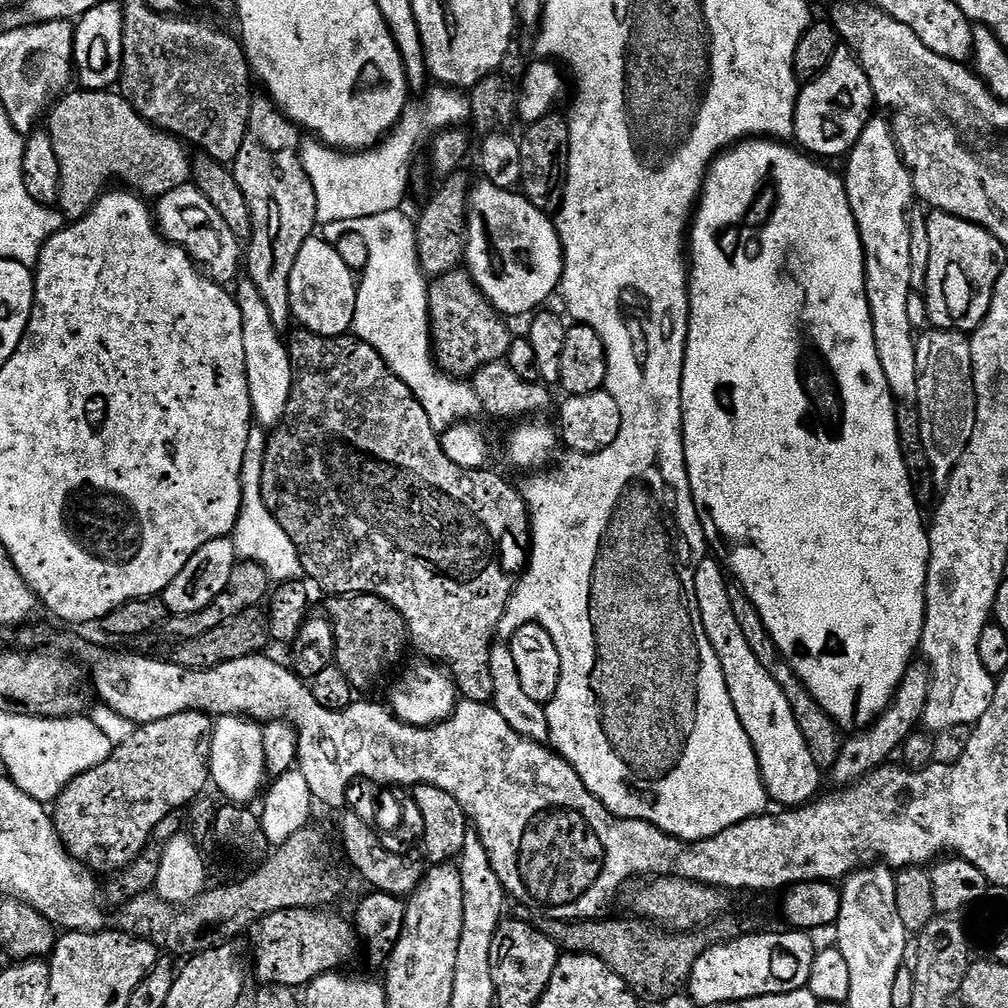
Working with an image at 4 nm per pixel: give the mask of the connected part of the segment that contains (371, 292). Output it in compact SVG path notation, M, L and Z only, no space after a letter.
M397 210L394 212L387 212L386 214L374 214L370 218L354 218L346 222L334 222L330 225L333 233L339 234L342 232L353 232L354 234L362 234L362 238L366 238L366 246L370 250L370 258L366 262L362 275L358 280L357 290L357 308L354 310L353 324L351 331L354 333L357 340L366 342L370 346L374 346L374 350L378 350L378 354L386 362L388 369L393 372L398 378L402 378L402 382L406 382L406 386L410 386L410 390L414 394L414 398L418 398L418 402L422 402L422 410L426 410L426 418L430 418L430 426L434 426L437 434L443 434L447 428L452 428L456 424L463 424L465 422L479 421L479 416L485 415L484 407L478 394L472 389L471 383L467 379L449 376L448 373L440 369L439 364L434 359L434 345L432 343L432 334L430 325L428 323L428 285L429 281L426 279L424 272L420 269L420 259L416 250L416 225L413 217L403 216L403 211Z

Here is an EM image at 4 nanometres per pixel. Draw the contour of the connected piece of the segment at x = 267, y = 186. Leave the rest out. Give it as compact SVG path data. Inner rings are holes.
M271 98L263 99L253 99L246 126L246 138L242 138L242 150L238 150L234 175L238 189L245 195L252 223L252 237L246 244L246 276L254 282L254 286L258 286L262 302L266 302L266 310L270 310L270 319L274 321L276 329L284 334L289 331L288 323L292 324L294 320L290 304L290 272L294 267L298 250L301 250L302 244L317 231L315 228L318 228L318 198L300 161L301 129L277 108Z

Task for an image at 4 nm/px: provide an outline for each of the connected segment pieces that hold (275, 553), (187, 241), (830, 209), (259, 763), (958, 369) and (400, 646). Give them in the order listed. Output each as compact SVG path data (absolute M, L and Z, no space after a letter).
M254 426L250 430L250 438L246 442L246 458L242 462L242 506L238 514L238 522L234 533L236 554L240 560L252 560L266 570L269 581L285 582L299 580L302 576L300 555L290 542L290 534L278 526L274 514L266 506L262 498L262 470L264 455L268 449L269 433L265 429Z
M194 183L175 187L159 197L154 204L154 219L160 235L186 250L192 261L217 284L228 286L239 277L238 270L240 268L241 271L244 256L242 242L234 236L211 200Z
M753 138L745 140L716 157L704 182L704 190L700 193L698 207L694 212L694 219L690 224L690 279L688 282L688 345L684 351L684 369L680 383L680 397L682 398L682 418L684 419L684 465L688 468L688 481L694 498L696 513L704 531L704 538L709 549L714 551L715 559L734 577L735 583L750 598L750 602L758 610L770 638L778 646L778 650L789 666L796 671L796 676L804 683L806 690L830 714L830 718L845 733L852 734L863 730L888 707L892 693L900 684L908 665L913 663L915 654L920 648L920 639L924 633L924 597L928 587L928 558L930 546L928 545L928 528L926 520L920 517L921 505L916 499L916 492L912 489L908 467L900 449L898 426L896 425L897 401L894 399L890 386L886 382L886 374L882 374L882 362L878 362L878 346L874 346L874 326L870 314L868 301L868 287L866 286L866 266L864 265L864 247L860 231L856 225L854 214L850 210L848 187L844 185L844 176L841 173L831 172L827 163L805 154L799 147L787 148L787 143L776 138Z
M222 716L213 723L212 745L208 770L211 783L225 796L225 801L236 806L244 806L256 795L261 795L265 787L264 776L268 772L268 763L264 753L263 727L247 716Z
M933 327L931 331L916 340L918 394L914 404L920 413L922 426L920 441L926 450L928 464L932 467L932 479L937 485L943 486L952 477L952 471L956 469L962 454L968 449L976 425L976 387L972 381L972 346L969 337L954 328Z
M332 596L329 601L326 616L332 623L336 639L334 664L340 668L353 689L368 688L403 658L404 647L410 644L406 622L402 614L394 610L394 606L377 596Z

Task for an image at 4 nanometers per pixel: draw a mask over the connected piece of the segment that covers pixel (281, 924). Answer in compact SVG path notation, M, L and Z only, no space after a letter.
M291 908L258 921L251 936L256 943L256 976L261 985L281 984L300 990L322 973L337 971L343 960L351 958L358 933L349 917L347 920L332 911L336 910Z

